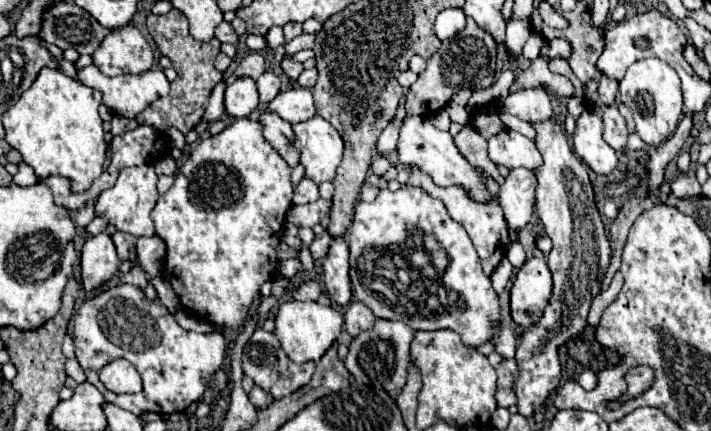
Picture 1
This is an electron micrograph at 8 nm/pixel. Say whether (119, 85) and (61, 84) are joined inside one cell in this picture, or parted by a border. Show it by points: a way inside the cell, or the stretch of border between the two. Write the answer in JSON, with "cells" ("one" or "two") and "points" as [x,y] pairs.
{"cells":"two","points":[[78,80],[81,80],[82,84],[90,85],[90,88],[98,89],[102,93],[103,100],[101,104]]}

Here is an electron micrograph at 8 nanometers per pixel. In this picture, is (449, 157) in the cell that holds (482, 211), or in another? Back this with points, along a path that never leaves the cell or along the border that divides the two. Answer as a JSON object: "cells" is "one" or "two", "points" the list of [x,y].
{"cells":"two","points":[[445,187],[447,185],[462,185],[469,191],[469,195],[474,200],[488,201],[489,196],[487,195],[486,187],[483,187],[481,174]]}

